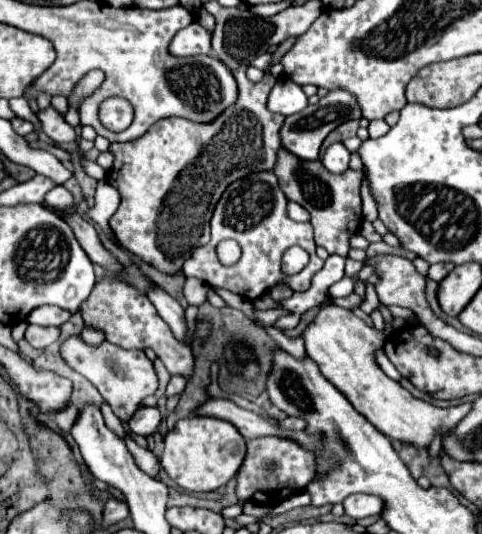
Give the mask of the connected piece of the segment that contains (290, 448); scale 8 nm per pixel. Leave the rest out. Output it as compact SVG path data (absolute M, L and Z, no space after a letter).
M274 436L256 437L248 441L248 453L244 459L244 465L238 473L238 497L240 499L256 499L262 501L258 497L264 497L264 491L278 491L278 489L304 489L308 485L308 481L312 481L316 473L314 467L314 453L300 447L292 440L278 438Z

